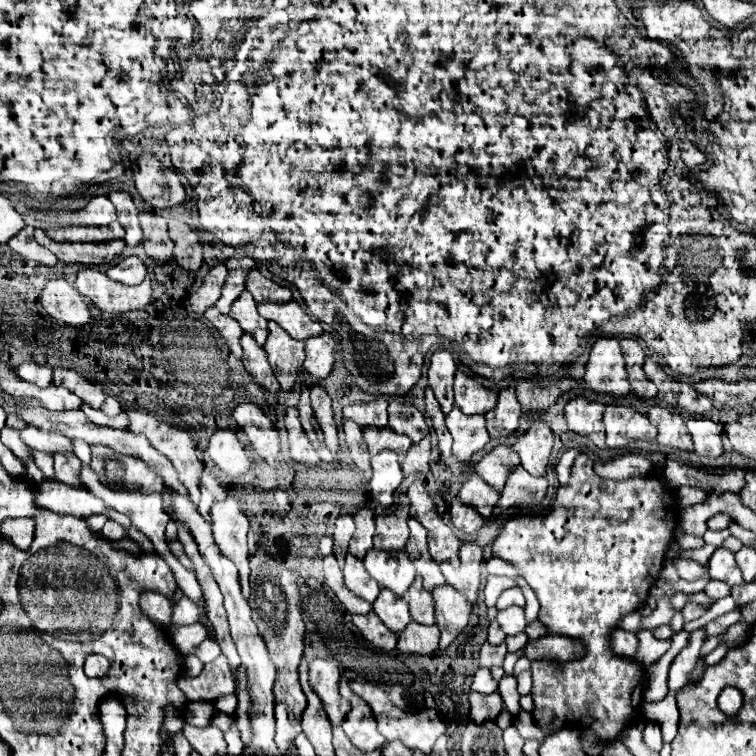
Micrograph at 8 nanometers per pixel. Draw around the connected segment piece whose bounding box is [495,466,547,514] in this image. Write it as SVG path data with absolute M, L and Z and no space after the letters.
M519 466L507 478L495 514L505 512L513 506L539 506L545 494L547 494L547 478L535 478L525 468Z

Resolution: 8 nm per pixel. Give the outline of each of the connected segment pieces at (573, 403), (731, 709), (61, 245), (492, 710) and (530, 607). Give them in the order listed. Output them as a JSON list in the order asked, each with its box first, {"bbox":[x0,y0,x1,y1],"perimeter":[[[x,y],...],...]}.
[{"bbox":[565,398,605,448],"perimeter":[[[573,398],[565,406],[565,420],[571,432],[589,436],[597,448],[605,448],[605,432],[603,432],[603,410],[605,406],[599,402],[591,402],[587,398]]]},{"bbox":[719,688,743,716],"perimeter":[[[725,688],[721,694],[719,694],[719,708],[727,714],[727,716],[733,716],[735,712],[739,712],[741,708],[741,702],[743,702],[743,696],[737,688]]]},{"bbox":[35,230,125,266],"perimeter":[[[35,230],[35,240],[49,248],[61,262],[65,264],[81,264],[81,266],[103,266],[111,264],[117,256],[123,254],[125,242],[113,240],[107,244],[75,244],[75,242],[55,242],[47,238],[43,230]]]},{"bbox":[469,692,503,724],"perimeter":[[[471,692],[469,694],[469,704],[471,704],[471,720],[477,724],[483,724],[485,718],[497,718],[503,712],[503,700],[497,692],[493,694],[479,694]]]},{"bbox":[521,586,539,624],"perimeter":[[[523,586],[521,590],[523,590],[525,600],[527,600],[525,616],[527,616],[527,622],[531,624],[533,620],[537,620],[537,614],[539,614],[539,602],[537,602],[537,598],[535,598],[535,592],[531,592],[531,588],[529,588],[529,586]]]}]

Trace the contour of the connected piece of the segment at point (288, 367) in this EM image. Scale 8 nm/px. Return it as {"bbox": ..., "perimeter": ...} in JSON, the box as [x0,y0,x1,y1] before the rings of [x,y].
{"bbox":[263,322,303,378],"perimeter":[[[269,322],[269,336],[263,348],[277,378],[295,376],[303,370],[303,342],[287,336],[287,332],[279,328],[279,324]]]}

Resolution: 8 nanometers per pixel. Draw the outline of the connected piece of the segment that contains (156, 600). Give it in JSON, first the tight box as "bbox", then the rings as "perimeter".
{"bbox":[139,592,171,626],"perimeter":[[[143,592],[139,598],[139,606],[141,606],[141,610],[145,610],[143,614],[159,626],[163,626],[171,620],[171,602],[167,598],[163,598],[161,594]]]}

